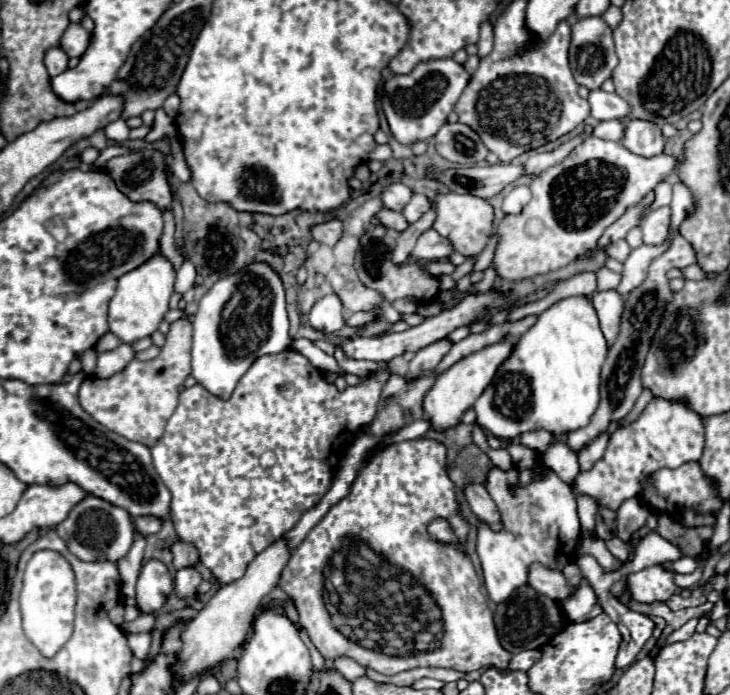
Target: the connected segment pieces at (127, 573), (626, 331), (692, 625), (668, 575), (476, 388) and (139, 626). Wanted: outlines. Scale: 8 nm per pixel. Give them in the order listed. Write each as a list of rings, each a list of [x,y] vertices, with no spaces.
[[[135,529],[133,535],[133,545],[131,551],[127,553],[127,557],[123,557],[117,567],[119,567],[119,577],[121,577],[121,593],[133,597],[135,595],[135,581],[137,575],[143,567],[143,549],[145,549],[145,537]]]
[[[679,234],[673,240],[671,247],[649,265],[649,275],[647,275],[645,283],[625,297],[621,331],[619,331],[615,345],[609,349],[609,355],[607,355],[607,361],[605,361],[603,373],[601,373],[601,403],[587,427],[581,427],[567,435],[567,445],[571,451],[579,453],[581,449],[585,449],[591,441],[595,441],[601,433],[607,431],[611,421],[623,419],[633,409],[637,397],[643,391],[639,365],[643,365],[645,355],[651,345],[651,337],[661,323],[663,307],[673,299],[673,291],[669,289],[669,279],[665,277],[665,273],[671,268],[683,269],[695,263],[696,255],[692,246]]]
[[[697,618],[690,619],[680,629],[675,630],[671,637],[667,637],[667,639],[661,643],[659,648],[661,649],[661,647],[665,647],[665,645],[689,639],[689,637],[691,637],[696,632],[698,621],[699,619]]]
[[[663,565],[645,567],[637,573],[629,575],[629,595],[641,603],[653,603],[653,601],[667,601],[671,597],[671,591],[677,591],[677,585],[673,581],[675,573],[671,569],[665,569]]]
[[[499,341],[495,345],[489,345],[473,355],[463,357],[461,361],[457,361],[451,369],[447,369],[445,373],[437,375],[437,381],[433,385],[433,389],[427,393],[425,397],[425,413],[429,415],[429,421],[435,429],[447,429],[459,423],[461,415],[477,401],[477,397],[481,395],[481,391],[485,391],[485,387],[491,383],[497,367],[509,359],[509,351],[513,351],[513,343],[511,341]]]
[[[141,613],[135,621],[121,623],[121,631],[123,633],[145,633],[145,631],[153,631],[153,625],[155,625],[155,615]]]

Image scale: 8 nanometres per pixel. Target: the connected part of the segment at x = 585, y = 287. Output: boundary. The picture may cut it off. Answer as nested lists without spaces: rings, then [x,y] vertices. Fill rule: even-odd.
[[[587,271],[585,273],[579,273],[579,275],[571,277],[569,281],[559,283],[557,289],[553,289],[545,299],[535,301],[535,303],[529,303],[525,307],[515,307],[509,313],[507,321],[517,321],[517,319],[521,319],[525,315],[531,315],[531,313],[541,315],[541,311],[545,311],[545,307],[549,307],[551,303],[555,303],[559,299],[565,299],[565,297],[571,297],[571,295],[591,295],[595,291],[595,287],[597,287],[595,273],[587,273]]]

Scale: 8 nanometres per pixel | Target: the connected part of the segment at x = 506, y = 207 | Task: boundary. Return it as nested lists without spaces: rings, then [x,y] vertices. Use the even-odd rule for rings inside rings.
[[[519,185],[519,187],[515,187],[507,197],[505,197],[505,201],[503,201],[503,211],[505,213],[519,213],[525,205],[527,205],[527,201],[529,201],[529,189],[525,187],[525,185]]]

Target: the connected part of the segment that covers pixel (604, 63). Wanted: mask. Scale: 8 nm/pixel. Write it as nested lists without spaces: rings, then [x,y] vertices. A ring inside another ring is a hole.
[[[601,17],[579,19],[571,27],[569,63],[571,63],[575,81],[579,85],[585,85],[587,89],[599,89],[603,85],[603,81],[611,77],[613,69],[617,67],[617,55],[615,55],[615,45],[613,45],[613,31]]]

